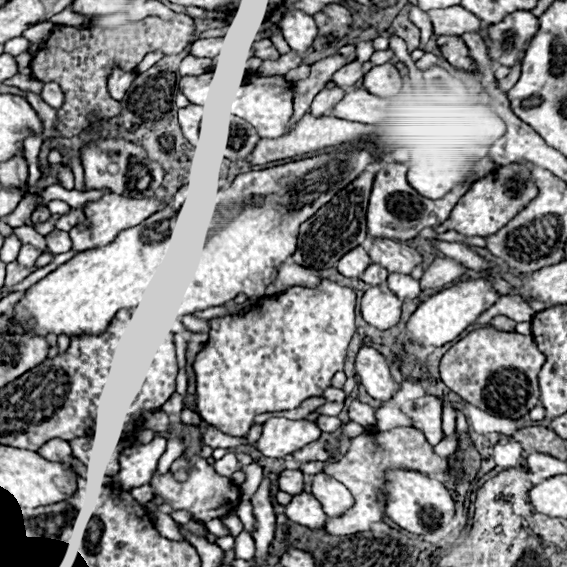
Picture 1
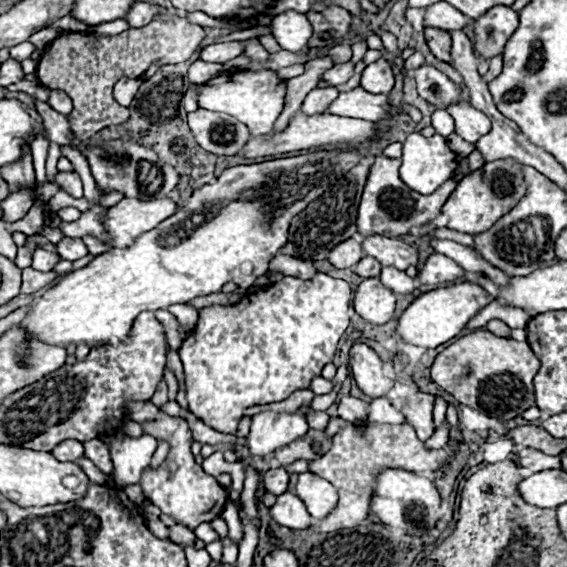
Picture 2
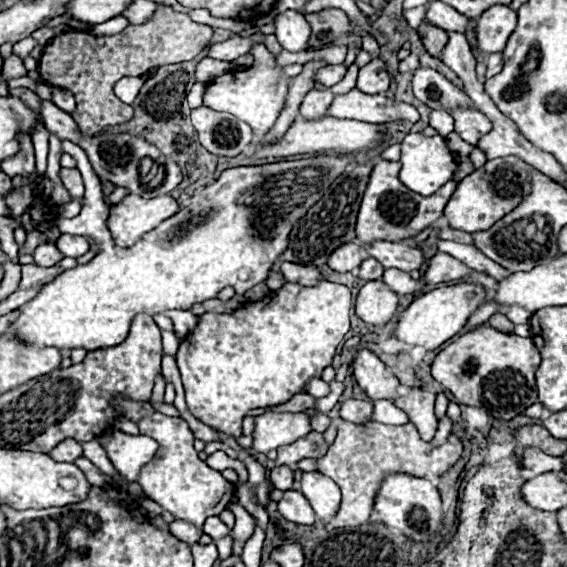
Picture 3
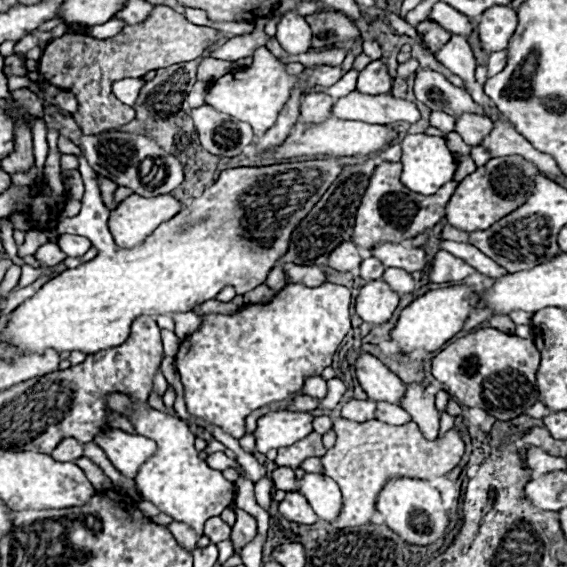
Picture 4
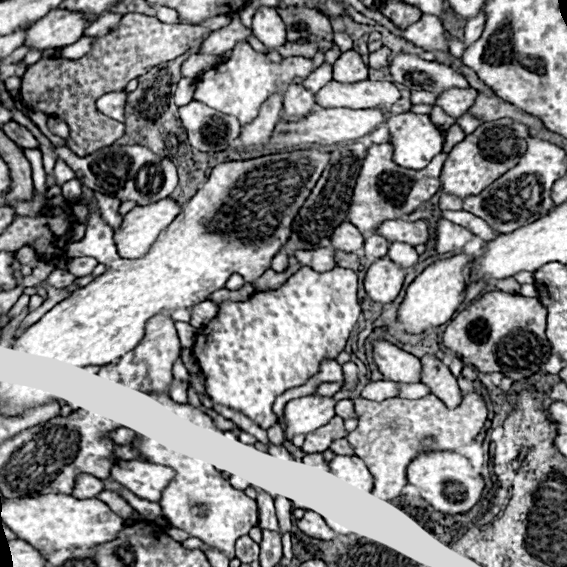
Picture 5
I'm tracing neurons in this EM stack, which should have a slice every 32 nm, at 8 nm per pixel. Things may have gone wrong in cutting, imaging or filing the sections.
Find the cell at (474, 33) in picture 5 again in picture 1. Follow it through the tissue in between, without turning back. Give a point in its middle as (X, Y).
(510, 81)

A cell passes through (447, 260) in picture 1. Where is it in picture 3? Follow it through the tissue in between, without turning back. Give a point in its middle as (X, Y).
(442, 268)

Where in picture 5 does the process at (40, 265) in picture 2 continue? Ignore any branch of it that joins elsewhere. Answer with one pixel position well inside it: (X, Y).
(59, 278)

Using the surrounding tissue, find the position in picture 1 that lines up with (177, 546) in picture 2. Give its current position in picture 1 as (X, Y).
(188, 543)

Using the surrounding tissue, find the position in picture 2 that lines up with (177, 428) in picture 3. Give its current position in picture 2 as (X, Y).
(177, 427)

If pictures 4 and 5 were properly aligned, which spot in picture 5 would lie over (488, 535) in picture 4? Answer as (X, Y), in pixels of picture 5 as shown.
(522, 495)

